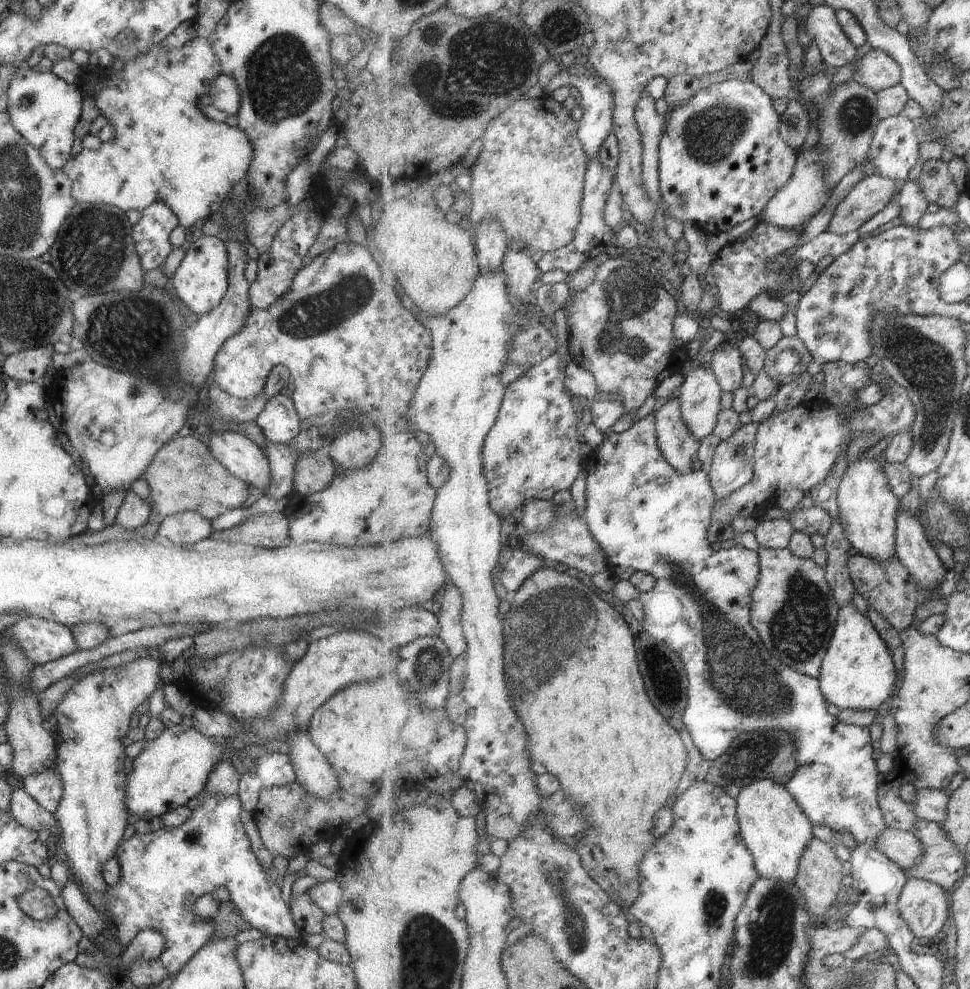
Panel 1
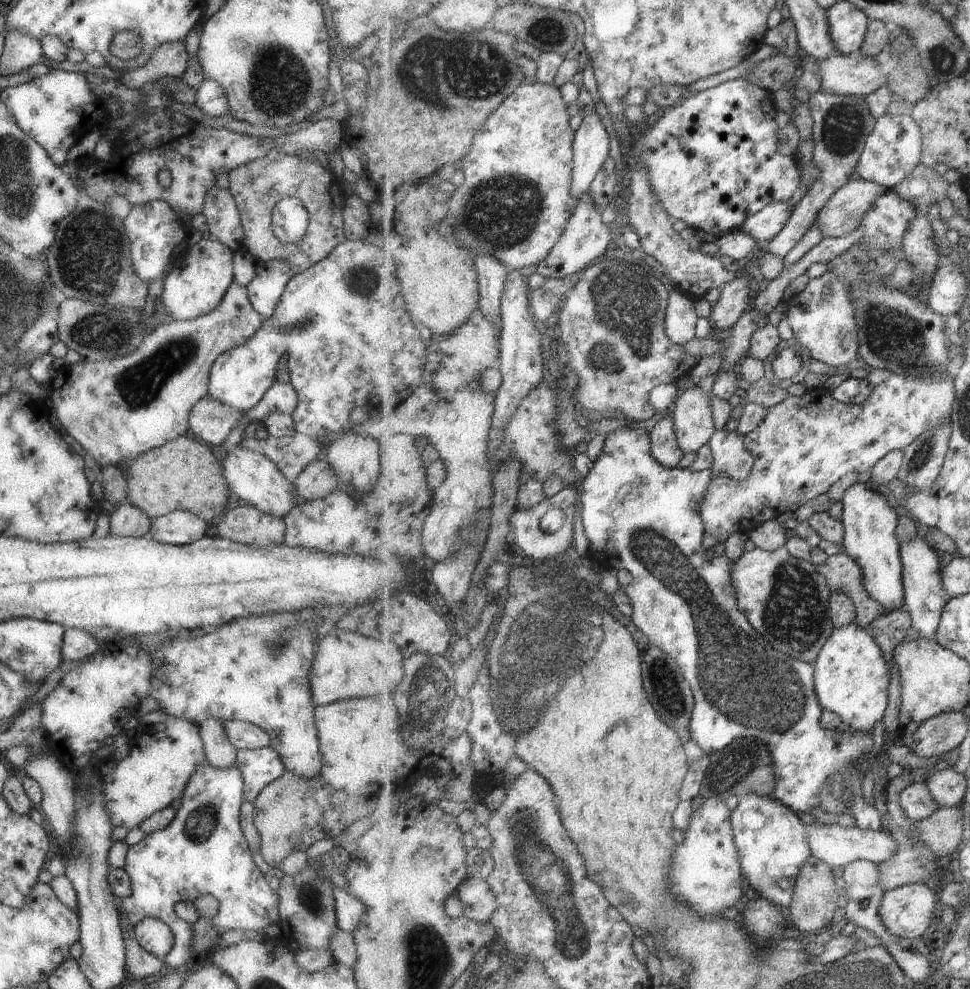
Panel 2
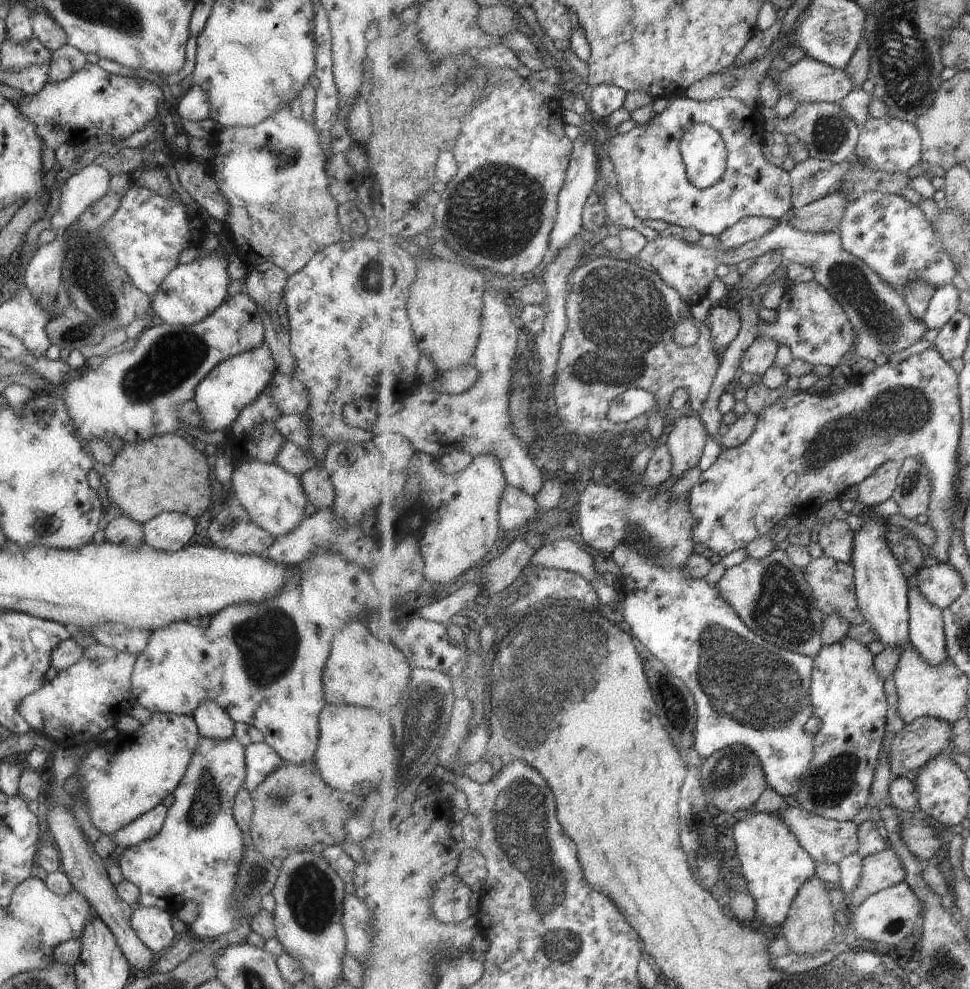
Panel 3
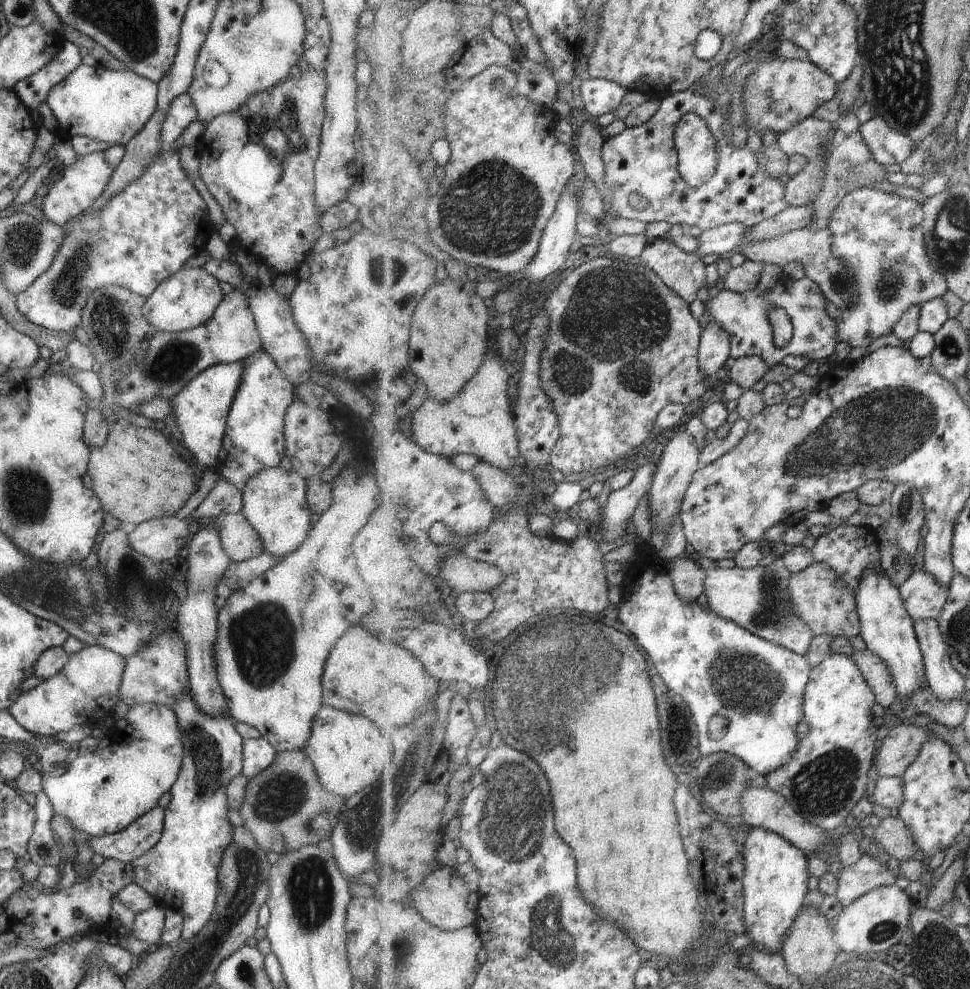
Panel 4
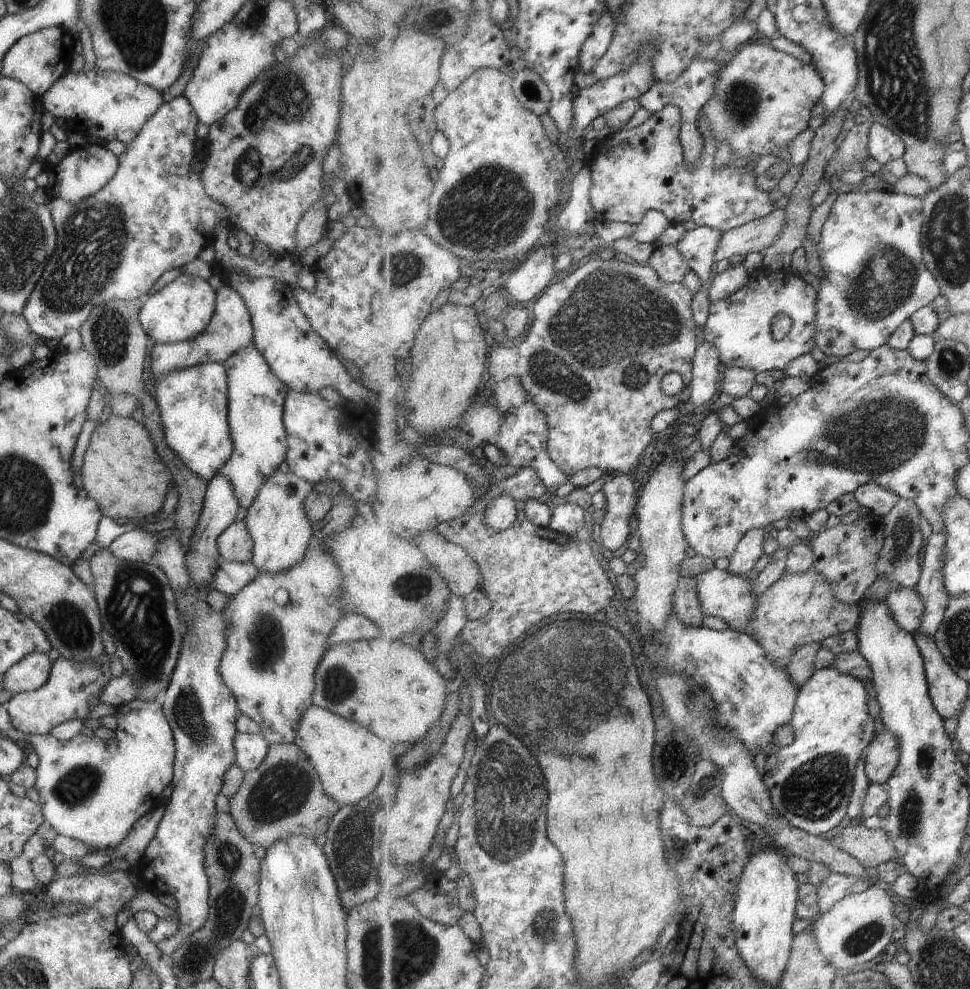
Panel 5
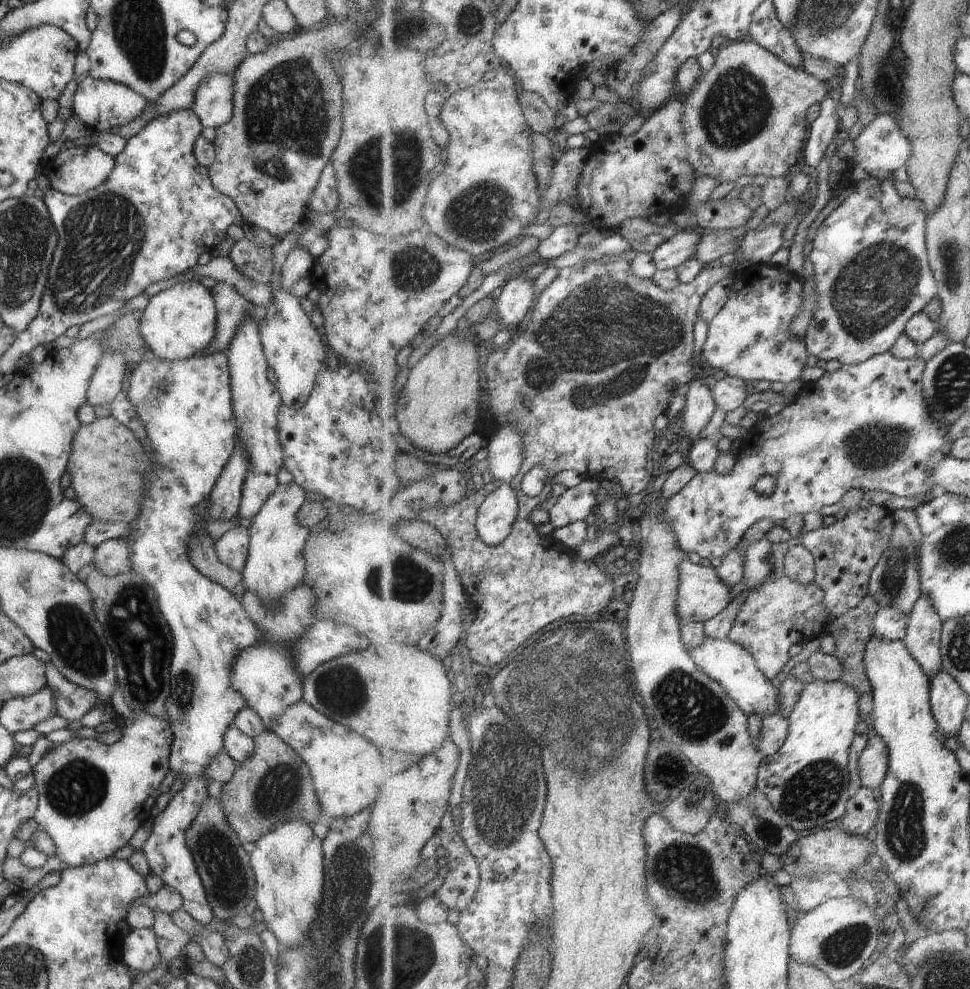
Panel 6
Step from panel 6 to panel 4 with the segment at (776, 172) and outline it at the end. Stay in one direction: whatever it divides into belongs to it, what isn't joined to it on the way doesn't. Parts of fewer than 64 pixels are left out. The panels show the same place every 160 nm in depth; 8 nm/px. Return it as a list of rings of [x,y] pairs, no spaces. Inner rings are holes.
[[[775,54],[760,56],[760,63],[747,78],[740,93],[748,127],[755,127],[763,135],[773,132],[777,136],[801,124],[838,94],[839,84],[827,72],[810,60],[779,59]]]

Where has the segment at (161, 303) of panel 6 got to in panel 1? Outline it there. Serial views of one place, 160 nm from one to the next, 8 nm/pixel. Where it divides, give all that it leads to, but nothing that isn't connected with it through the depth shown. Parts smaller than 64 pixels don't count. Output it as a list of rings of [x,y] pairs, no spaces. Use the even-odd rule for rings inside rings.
[[[201,235],[197,240],[189,243],[189,246],[169,279],[168,288],[171,293],[183,302],[191,312],[204,315],[214,306],[219,304],[227,288],[227,255],[224,242],[217,236]]]

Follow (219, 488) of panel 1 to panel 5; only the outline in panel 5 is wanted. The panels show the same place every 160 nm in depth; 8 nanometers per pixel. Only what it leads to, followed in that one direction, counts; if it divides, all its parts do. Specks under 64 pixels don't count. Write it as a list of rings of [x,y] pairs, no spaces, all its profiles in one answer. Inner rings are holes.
[[[113,414],[91,432],[80,472],[82,490],[97,503],[102,516],[114,521],[119,517],[134,521],[159,512],[173,482],[165,461],[153,450],[146,428],[132,417]]]

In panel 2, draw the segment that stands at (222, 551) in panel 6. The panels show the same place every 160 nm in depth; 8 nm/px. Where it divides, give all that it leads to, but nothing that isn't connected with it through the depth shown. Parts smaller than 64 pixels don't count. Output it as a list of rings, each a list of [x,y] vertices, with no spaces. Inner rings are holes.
[[[247,504],[225,512],[225,516],[216,525],[216,534],[236,543],[270,547],[282,542],[284,522],[281,517],[262,513]]]

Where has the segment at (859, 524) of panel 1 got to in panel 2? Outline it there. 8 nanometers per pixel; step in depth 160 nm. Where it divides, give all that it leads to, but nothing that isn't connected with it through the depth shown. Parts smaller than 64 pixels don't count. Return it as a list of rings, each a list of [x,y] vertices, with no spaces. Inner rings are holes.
[[[856,482],[843,495],[843,522],[846,537],[844,552],[851,555],[864,571],[864,585],[868,593],[880,602],[886,612],[905,607],[904,566],[897,538],[899,517],[894,510],[894,502],[885,492],[871,483]]]

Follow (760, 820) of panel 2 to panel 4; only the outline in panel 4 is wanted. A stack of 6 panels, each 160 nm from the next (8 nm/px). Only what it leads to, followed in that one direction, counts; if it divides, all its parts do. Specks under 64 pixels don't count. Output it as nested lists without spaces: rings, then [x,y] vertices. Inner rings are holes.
[[[750,827],[747,833],[743,852],[745,853],[745,902],[744,919],[748,930],[746,934],[751,938],[753,944],[761,945],[762,950],[771,953],[781,953],[784,949],[785,932],[791,929],[796,918],[803,909],[805,894],[809,888],[809,856],[795,846],[789,839],[783,838],[776,832],[763,827]]]

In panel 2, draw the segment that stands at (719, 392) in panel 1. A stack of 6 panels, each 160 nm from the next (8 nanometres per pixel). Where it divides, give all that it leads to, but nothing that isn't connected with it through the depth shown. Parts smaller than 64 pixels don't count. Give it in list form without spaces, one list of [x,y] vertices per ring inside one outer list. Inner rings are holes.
[[[699,385],[683,390],[673,404],[676,437],[687,452],[701,450],[716,433],[709,393]]]

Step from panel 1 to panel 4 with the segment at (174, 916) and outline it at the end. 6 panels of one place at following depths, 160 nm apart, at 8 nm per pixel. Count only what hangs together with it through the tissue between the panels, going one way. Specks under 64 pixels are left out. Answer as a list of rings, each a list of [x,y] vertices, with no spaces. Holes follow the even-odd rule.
[[[188,688],[182,691],[182,697],[178,699],[176,703],[170,706],[170,709],[175,713],[177,717],[177,724],[181,733],[182,742],[182,763],[179,769],[175,782],[168,790],[170,792],[170,800],[167,807],[164,809],[164,819],[162,822],[162,829],[159,840],[149,849],[146,850],[140,857],[134,858],[129,864],[132,866],[132,882],[138,884],[150,897],[154,898],[155,905],[162,908],[177,909],[182,914],[182,931],[180,932],[180,940],[190,939],[194,934],[197,934],[205,923],[209,920],[211,913],[213,912],[215,897],[218,891],[217,869],[221,862],[223,851],[229,846],[232,839],[232,825],[227,821],[227,809],[228,804],[226,801],[225,789],[230,783],[233,777],[236,777],[242,769],[242,738],[235,730],[234,721],[228,714],[227,710],[223,715],[213,717],[205,714],[197,708],[197,705],[193,702],[190,696]]]

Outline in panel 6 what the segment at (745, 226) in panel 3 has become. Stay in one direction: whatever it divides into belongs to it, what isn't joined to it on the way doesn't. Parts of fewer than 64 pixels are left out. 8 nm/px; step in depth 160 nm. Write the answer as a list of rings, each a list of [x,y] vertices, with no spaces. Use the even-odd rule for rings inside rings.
[[[685,229],[667,239],[655,252],[654,263],[658,270],[681,266],[687,260],[696,258],[697,245],[701,242],[703,230]]]

